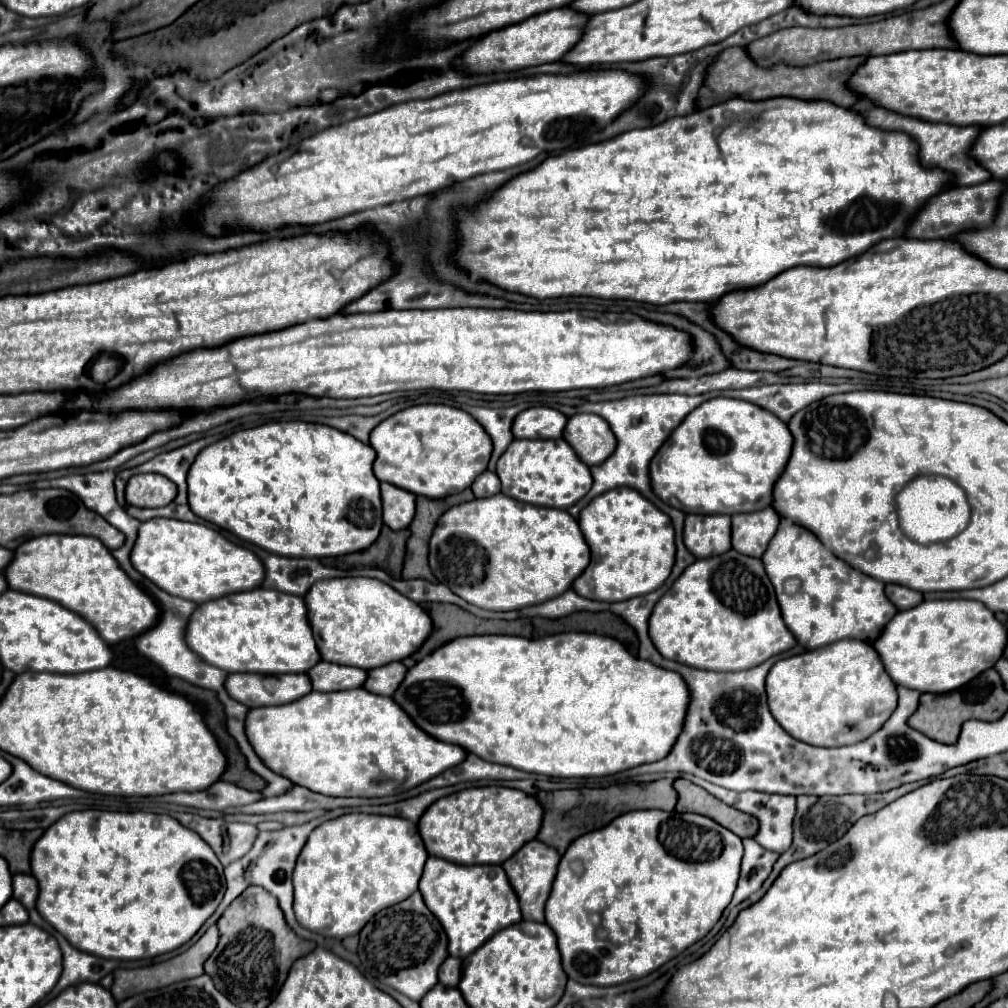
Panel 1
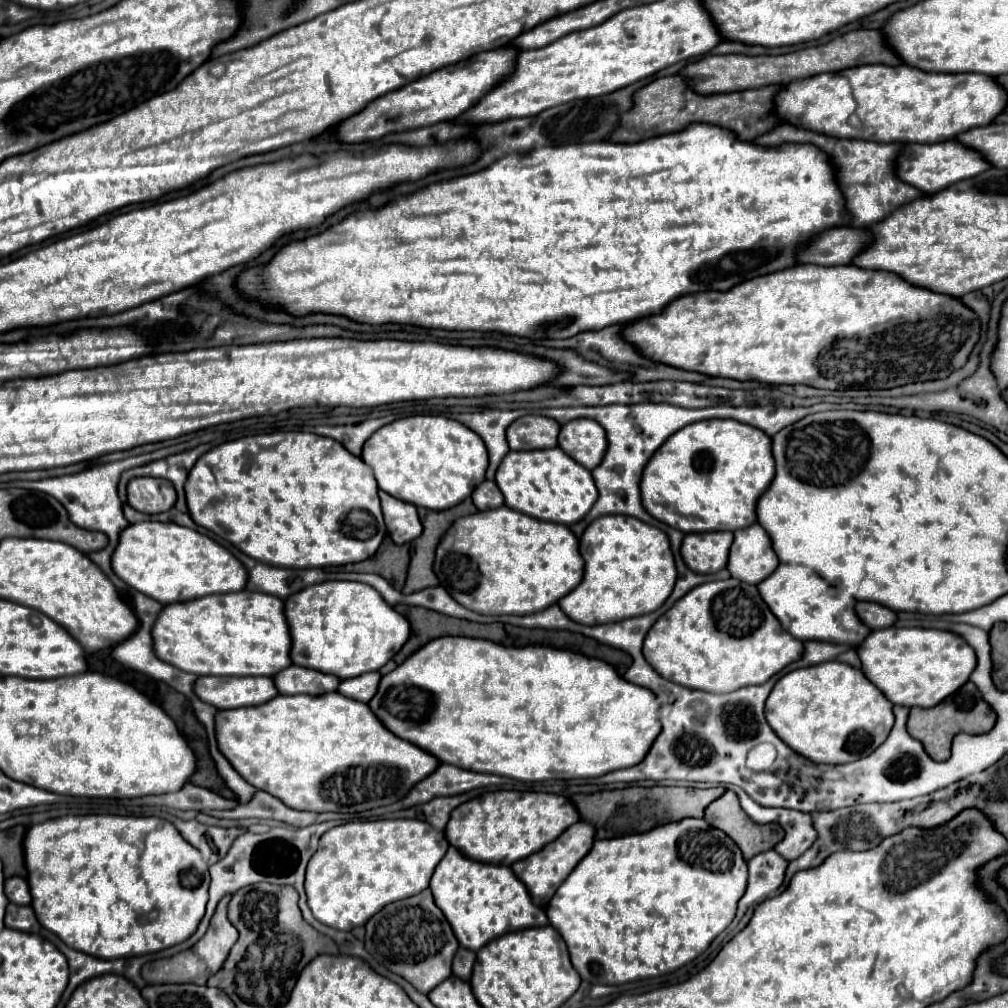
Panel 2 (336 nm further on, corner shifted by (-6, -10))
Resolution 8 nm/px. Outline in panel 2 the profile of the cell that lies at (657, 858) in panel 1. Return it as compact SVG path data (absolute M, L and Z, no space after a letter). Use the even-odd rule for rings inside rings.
M685 818L685 820L679 820L679 822L671 822L671 824L659 826L659 828L651 830L651 832L645 832L645 834L621 836L621 838L613 838L613 840L597 840L593 844L591 852L575 866L575 870L567 876L567 880L559 886L559 890L555 892L551 902L547 904L547 916L549 916L549 924L555 930L559 930L559 934L567 942L567 948L569 948L569 954L571 954L571 962L573 962L575 970L579 972L581 980L585 980L589 984L625 984L625 982L635 982L635 980L655 978L655 976L663 976L663 974L675 972L677 968L689 964L699 954L703 954L709 948L709 944L735 918L737 902L745 894L745 888L747 888L747 862L743 860L741 850L737 848L737 844L725 832L709 826L705 820Z

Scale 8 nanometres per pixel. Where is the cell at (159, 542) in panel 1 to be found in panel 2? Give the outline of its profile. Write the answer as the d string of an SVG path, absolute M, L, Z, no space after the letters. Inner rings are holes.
M139 522L119 534L119 546L111 556L113 572L131 588L161 604L183 602L207 594L239 592L245 588L247 570L215 540L175 522Z

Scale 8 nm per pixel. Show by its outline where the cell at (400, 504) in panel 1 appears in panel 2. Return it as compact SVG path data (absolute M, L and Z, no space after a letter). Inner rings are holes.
M379 492L381 498L381 508L383 508L383 518L387 526L387 534L395 544L407 544L421 536L423 526L417 516L417 508L413 504L407 504L403 500L397 500L389 496L387 492Z

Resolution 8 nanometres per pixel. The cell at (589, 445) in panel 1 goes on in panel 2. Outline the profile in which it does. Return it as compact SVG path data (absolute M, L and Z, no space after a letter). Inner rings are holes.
M577 418L561 426L559 448L587 470L593 470L607 452L607 436L595 420Z

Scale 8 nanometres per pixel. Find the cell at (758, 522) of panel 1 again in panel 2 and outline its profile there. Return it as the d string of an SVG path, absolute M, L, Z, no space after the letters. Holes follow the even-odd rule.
M751 524L735 532L727 562L727 570L733 578L739 578L741 582L759 584L763 578L773 574L777 566L779 558L771 548L767 532L759 524Z

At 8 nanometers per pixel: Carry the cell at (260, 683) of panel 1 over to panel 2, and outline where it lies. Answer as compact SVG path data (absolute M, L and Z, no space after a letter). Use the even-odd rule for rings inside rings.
M199 676L193 690L203 702L215 706L217 710L257 706L277 694L273 680L267 676Z

